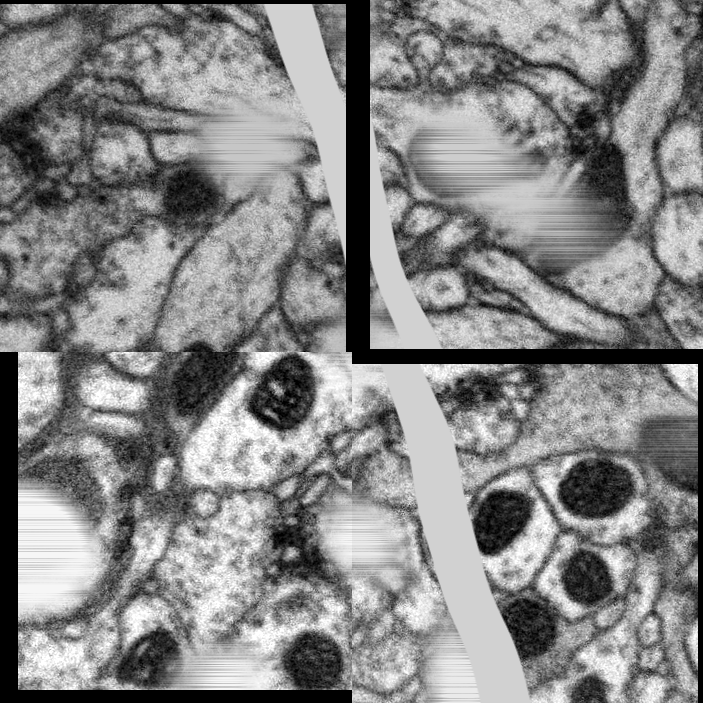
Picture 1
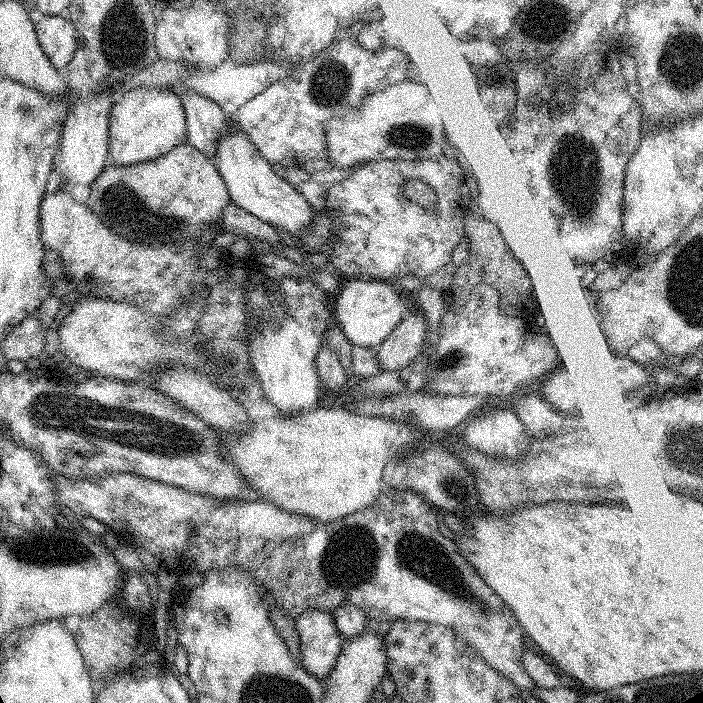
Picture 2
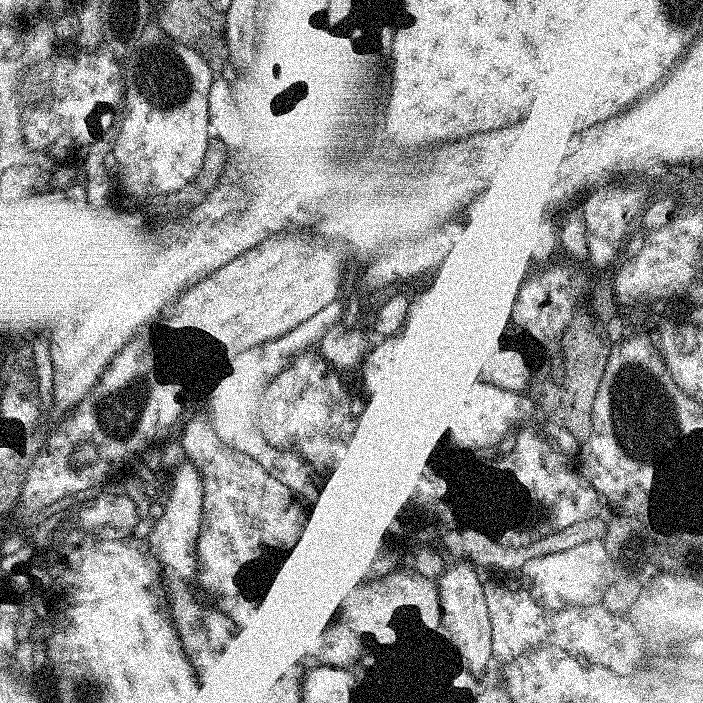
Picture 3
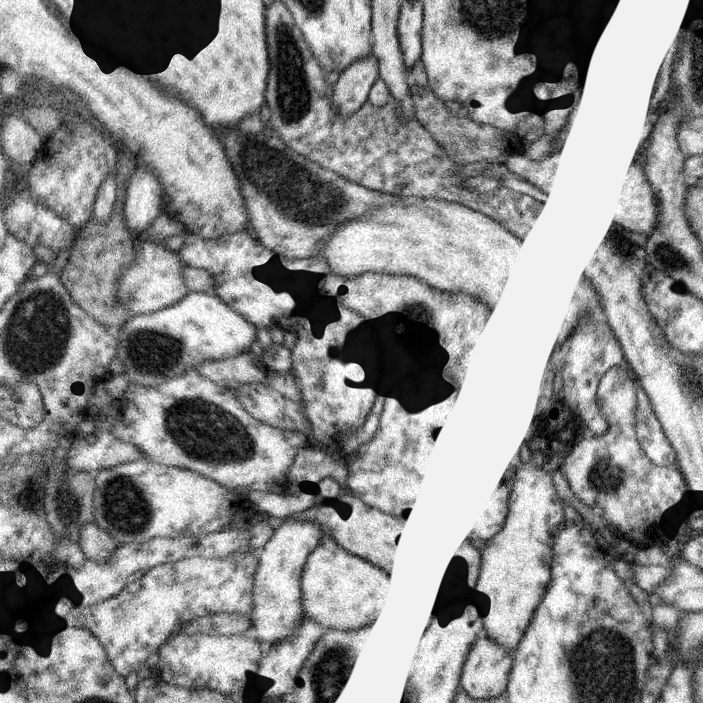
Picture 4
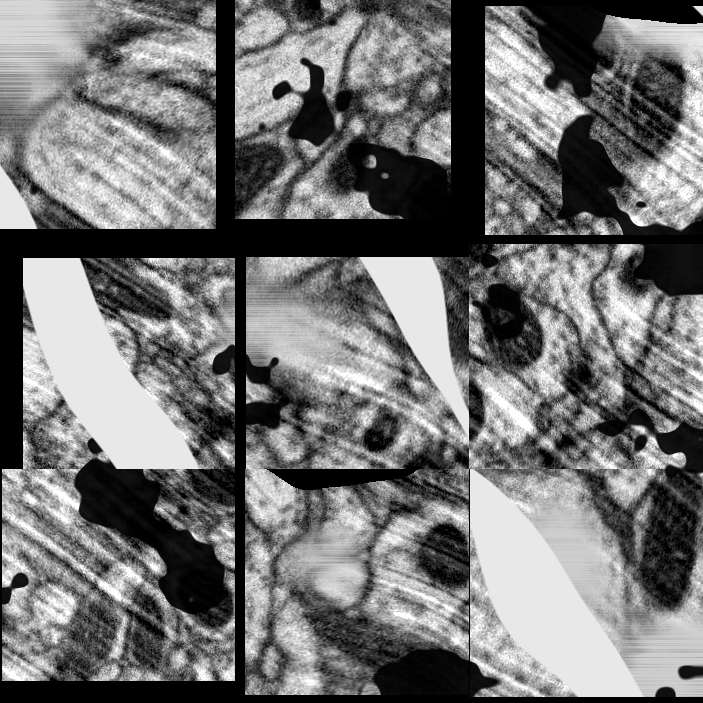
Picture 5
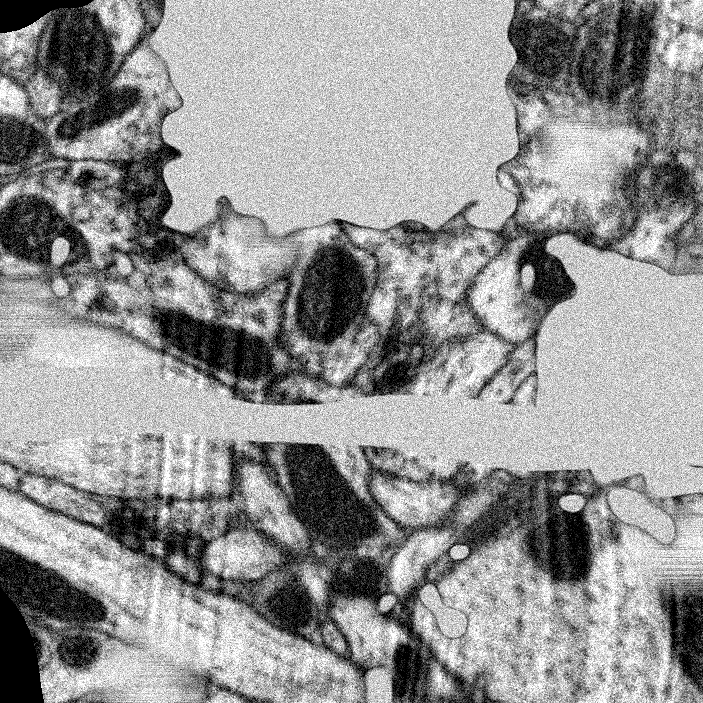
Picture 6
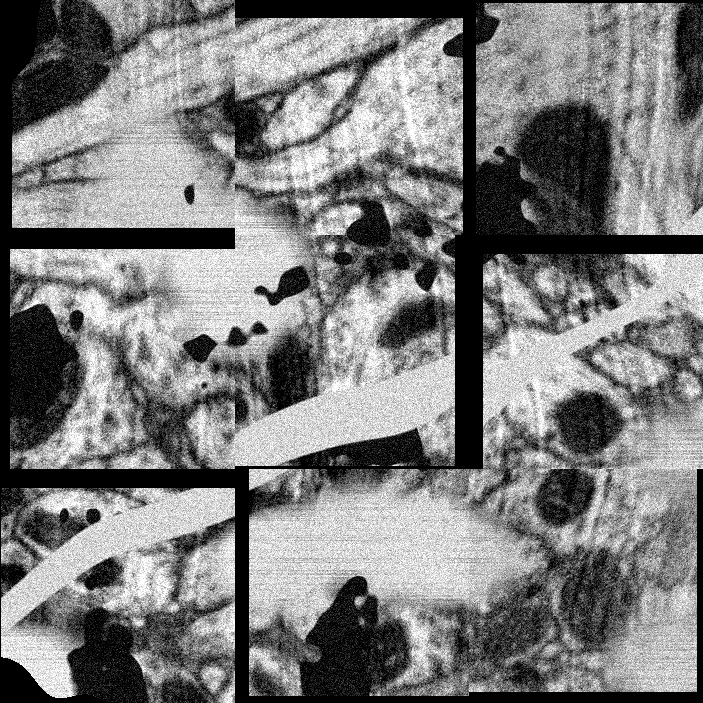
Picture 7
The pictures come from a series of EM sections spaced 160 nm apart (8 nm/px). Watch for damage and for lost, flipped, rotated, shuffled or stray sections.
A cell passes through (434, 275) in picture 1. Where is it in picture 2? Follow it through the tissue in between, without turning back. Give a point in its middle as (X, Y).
(365, 311)

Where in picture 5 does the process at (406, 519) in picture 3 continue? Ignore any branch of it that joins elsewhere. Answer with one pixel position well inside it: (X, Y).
(168, 316)

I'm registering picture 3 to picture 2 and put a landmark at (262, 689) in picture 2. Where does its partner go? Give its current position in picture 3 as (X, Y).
(172, 109)

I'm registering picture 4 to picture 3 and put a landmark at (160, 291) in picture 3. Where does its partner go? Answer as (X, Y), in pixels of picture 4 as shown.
(499, 219)

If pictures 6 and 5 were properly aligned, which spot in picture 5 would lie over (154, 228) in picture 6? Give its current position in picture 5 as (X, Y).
(166, 378)

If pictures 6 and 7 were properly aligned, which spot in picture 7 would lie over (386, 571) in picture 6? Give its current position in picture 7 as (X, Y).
(344, 151)

